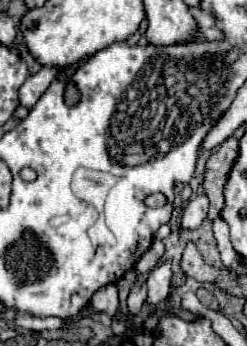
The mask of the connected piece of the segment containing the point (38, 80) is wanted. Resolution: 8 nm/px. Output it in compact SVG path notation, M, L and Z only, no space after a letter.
M40 68L40 72L32 74L26 78L26 82L20 86L18 96L20 96L20 104L30 108L34 106L34 102L44 94L44 90L50 86L50 82L58 76L56 68Z

